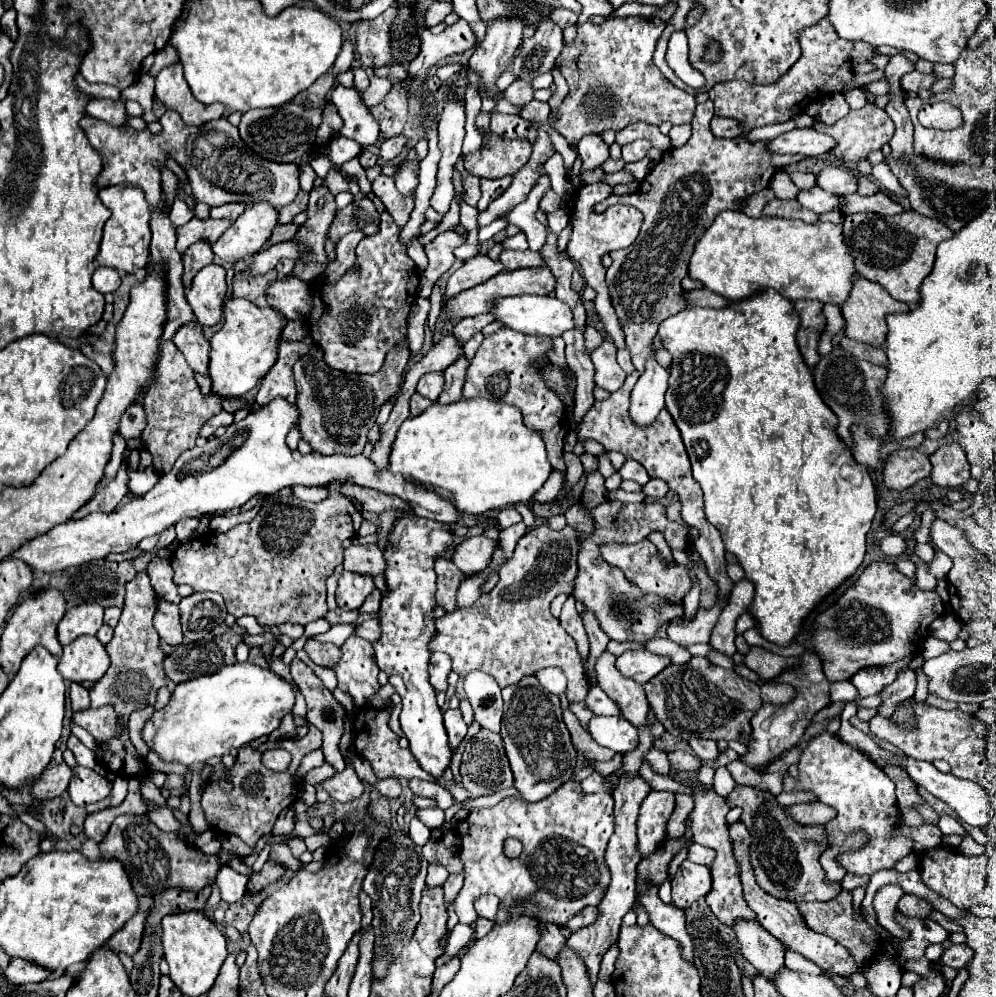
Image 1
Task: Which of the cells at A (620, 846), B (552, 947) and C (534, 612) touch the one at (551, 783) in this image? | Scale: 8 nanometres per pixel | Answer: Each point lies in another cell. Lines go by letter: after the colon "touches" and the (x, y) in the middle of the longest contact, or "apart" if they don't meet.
A: apart
B: apart
C: touches (514, 683)

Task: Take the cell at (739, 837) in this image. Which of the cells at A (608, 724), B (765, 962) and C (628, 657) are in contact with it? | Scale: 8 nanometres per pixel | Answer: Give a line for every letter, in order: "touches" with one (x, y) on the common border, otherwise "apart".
A: apart
B: touches (769, 932)
C: apart

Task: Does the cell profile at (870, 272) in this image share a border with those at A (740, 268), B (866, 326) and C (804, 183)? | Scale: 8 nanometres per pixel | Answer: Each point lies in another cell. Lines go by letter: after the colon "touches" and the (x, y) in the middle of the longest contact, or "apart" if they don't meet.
A: touches (849, 250)
B: touches (885, 290)
C: apart

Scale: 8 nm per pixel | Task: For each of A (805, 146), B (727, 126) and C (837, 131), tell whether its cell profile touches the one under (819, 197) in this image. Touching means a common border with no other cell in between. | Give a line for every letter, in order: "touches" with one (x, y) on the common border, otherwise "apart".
A: apart
B: apart
C: apart

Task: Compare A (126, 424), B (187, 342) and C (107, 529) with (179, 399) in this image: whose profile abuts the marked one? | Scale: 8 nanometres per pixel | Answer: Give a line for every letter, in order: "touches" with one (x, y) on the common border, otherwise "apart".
A: touches (146, 419)
B: touches (183, 355)
C: touches (177, 458)

